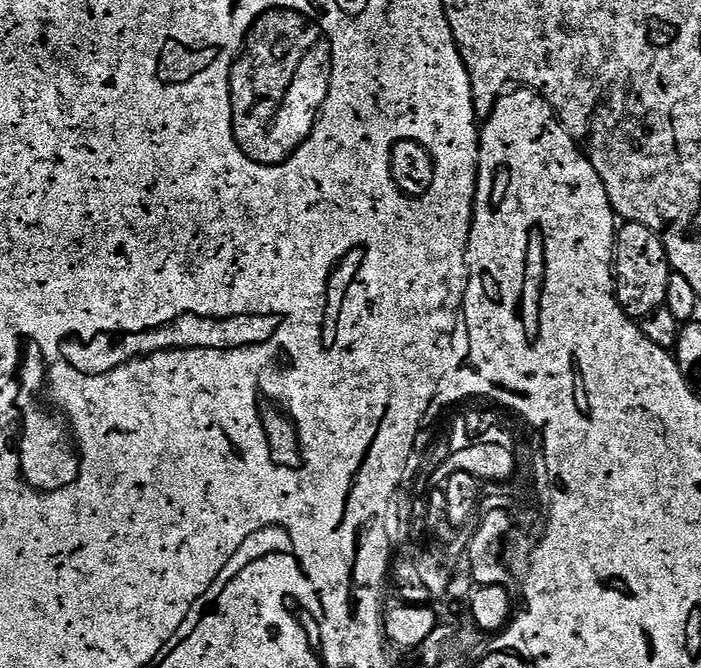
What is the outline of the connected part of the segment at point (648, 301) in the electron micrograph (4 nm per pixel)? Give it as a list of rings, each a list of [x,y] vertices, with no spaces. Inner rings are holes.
[[[625,223],[617,231],[614,279],[619,306],[628,317],[638,322],[665,305],[671,273],[671,264],[665,254],[664,243],[657,233],[652,233],[641,224],[630,223]]]

